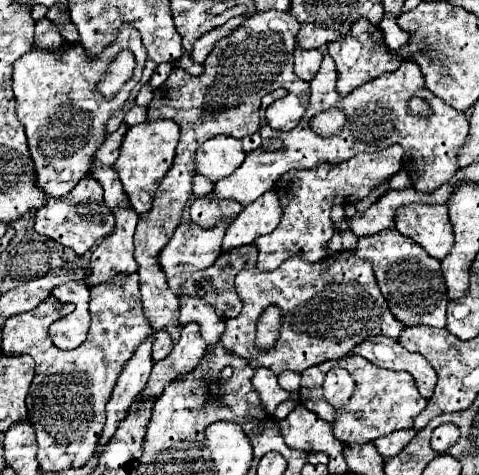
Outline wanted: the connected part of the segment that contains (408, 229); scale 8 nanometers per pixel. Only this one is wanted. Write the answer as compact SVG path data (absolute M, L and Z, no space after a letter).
M410 203L396 211L396 231L410 237L426 249L428 255L440 259L452 249L452 227L444 205Z

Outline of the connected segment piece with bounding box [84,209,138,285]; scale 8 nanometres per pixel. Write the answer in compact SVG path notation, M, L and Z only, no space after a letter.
M116 209L116 227L114 233L102 239L102 243L92 253L90 261L90 273L84 279L88 285L104 283L112 279L112 275L118 273L136 273L136 261L134 261L134 243L132 235L138 223L138 213L134 209Z

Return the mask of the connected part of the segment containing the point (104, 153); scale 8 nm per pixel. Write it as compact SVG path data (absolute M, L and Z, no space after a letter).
M122 123L114 133L106 135L104 143L102 143L102 145L98 147L98 151L96 151L96 159L98 159L100 163L104 163L104 165L114 165L114 163L116 163L116 159L118 159L118 155L120 155L118 151L120 151L120 145L122 145L122 139L124 139L126 131L128 131L128 125Z

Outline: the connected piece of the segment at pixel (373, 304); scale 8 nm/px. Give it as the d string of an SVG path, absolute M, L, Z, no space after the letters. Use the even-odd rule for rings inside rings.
M340 251L318 263L308 263L302 257L290 257L278 269L268 271L268 273L258 271L258 269L240 271L240 275L236 277L236 291L244 307L238 317L226 321L226 329L224 329L226 333L222 335L222 343L228 351L248 359L252 369L266 367L266 369L272 369L276 375L280 375L282 371L302 373L308 367L350 355L352 347L356 347L356 343L362 343L368 337L386 335L386 337L396 339L396 335L400 335L400 331L404 329L404 325L398 319L394 319L394 315L388 311L388 305L378 289L376 277L372 275L372 267L368 267L368 263L364 263L364 259L360 259L352 251ZM270 305L276 305L282 311L280 337L272 349L262 351L256 345L256 323L266 311L266 307Z

